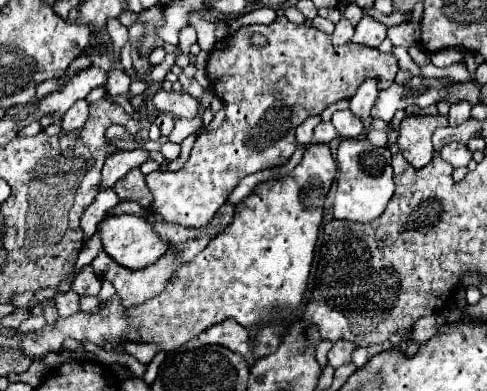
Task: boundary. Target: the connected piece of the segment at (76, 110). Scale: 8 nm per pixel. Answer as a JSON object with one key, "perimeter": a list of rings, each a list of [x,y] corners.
{"perimeter":[[[78,100],[62,118],[62,130],[60,134],[64,132],[74,132],[74,130],[82,130],[82,124],[88,120],[88,104],[86,100]]]}

